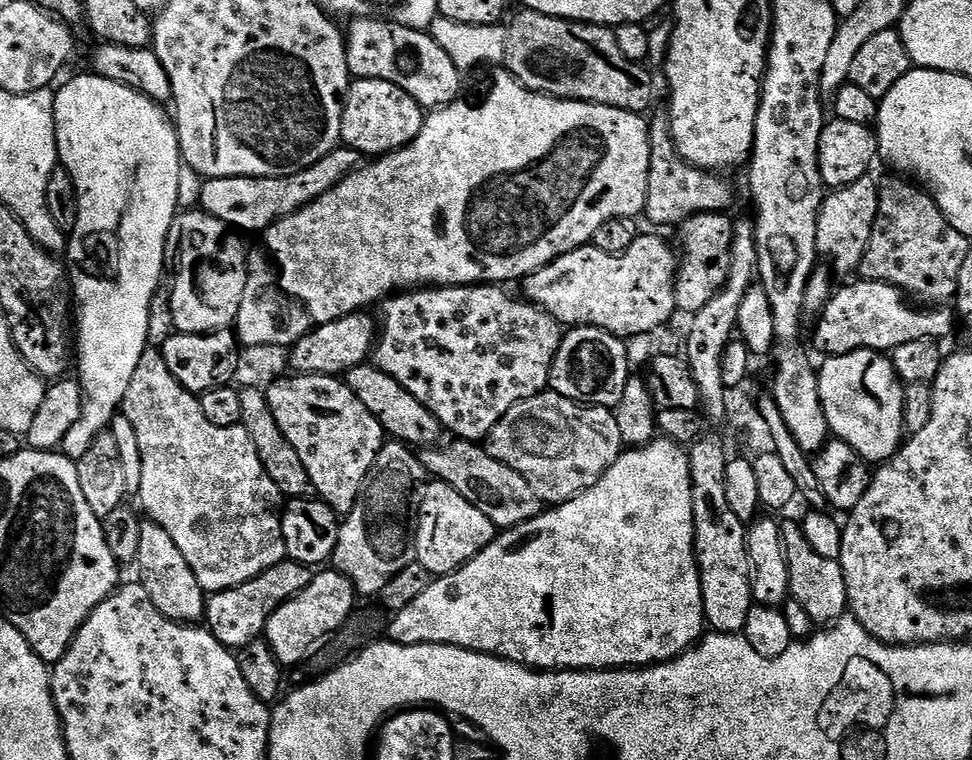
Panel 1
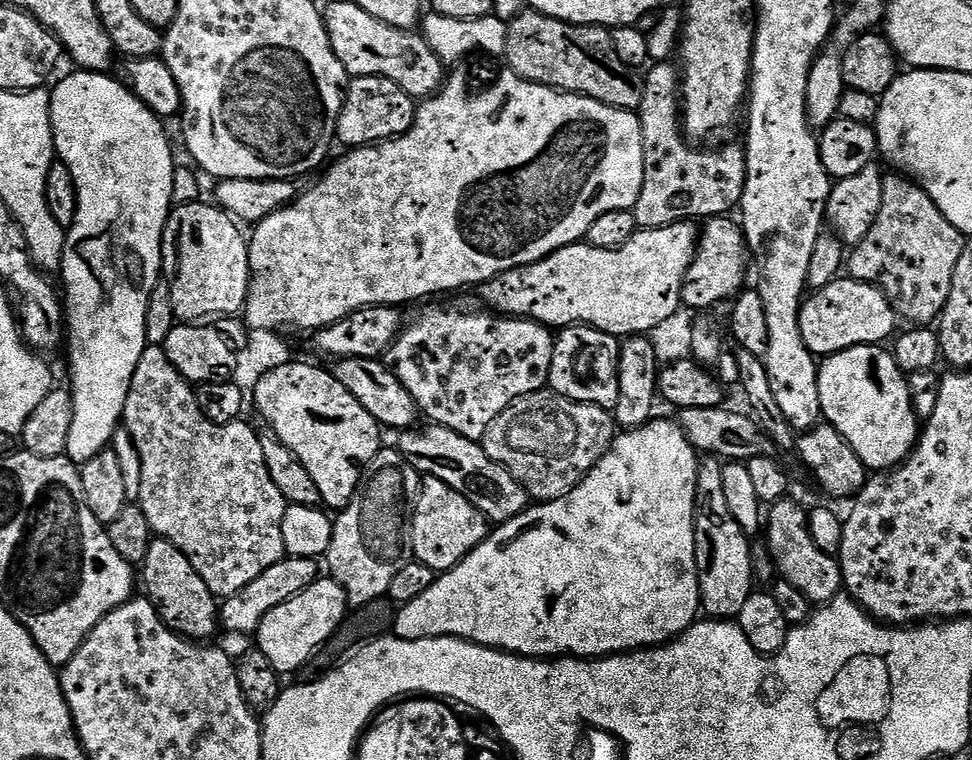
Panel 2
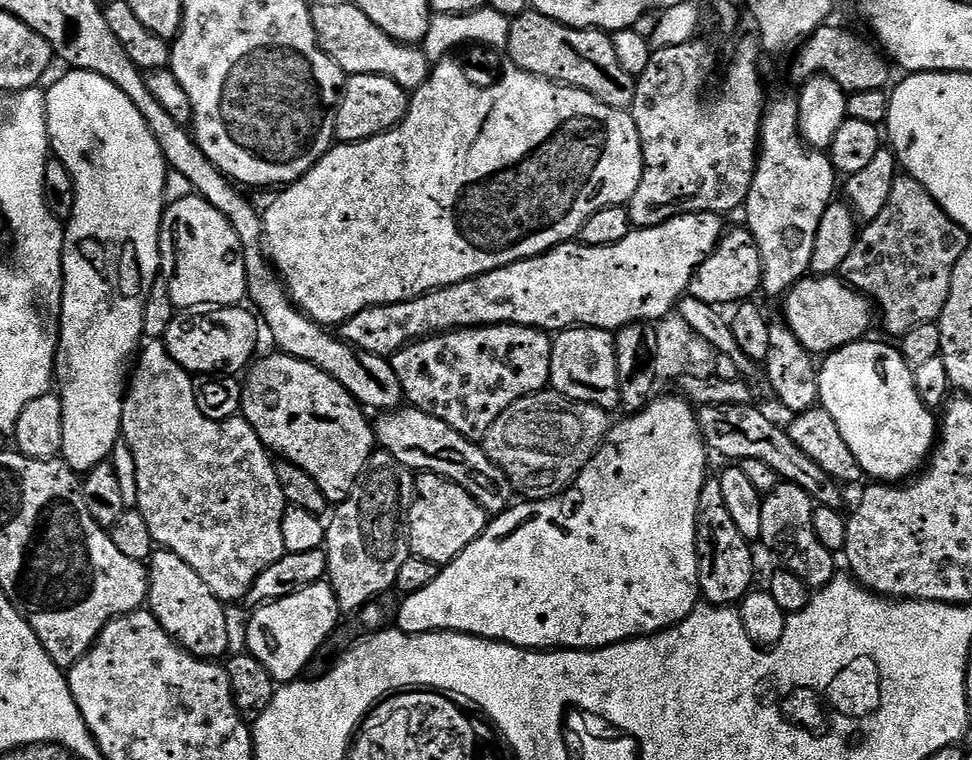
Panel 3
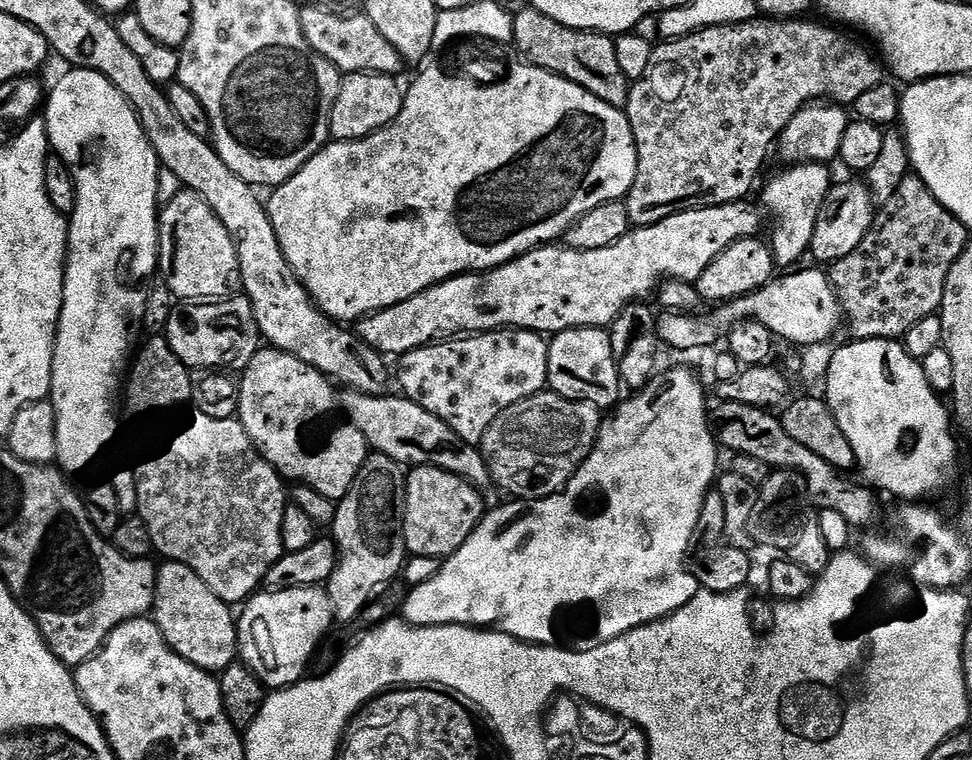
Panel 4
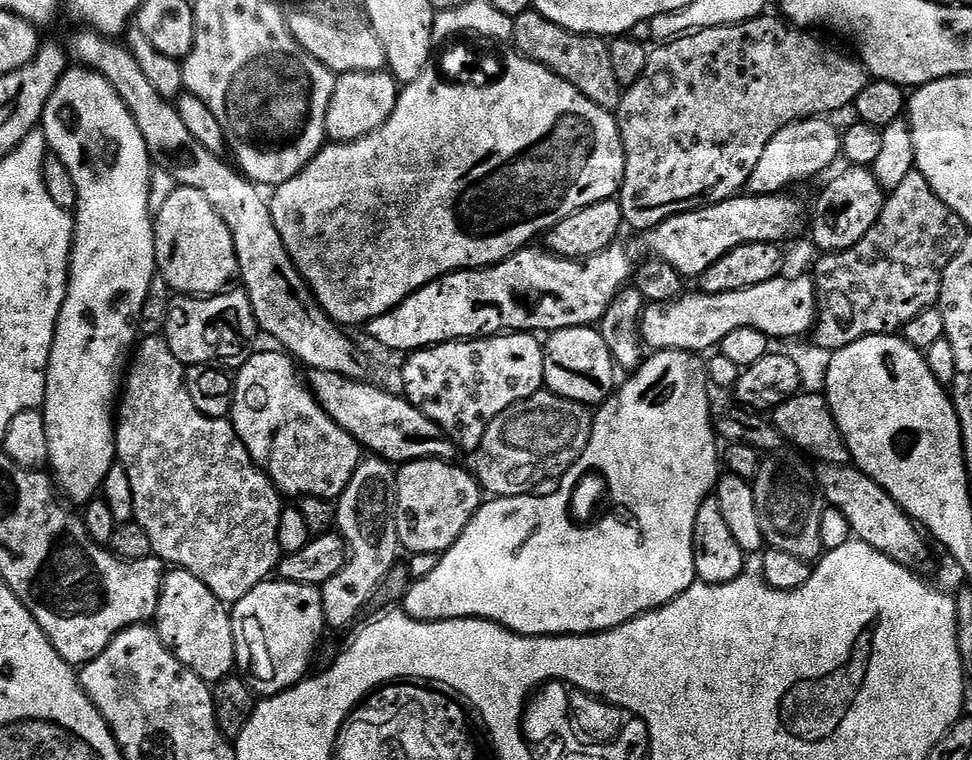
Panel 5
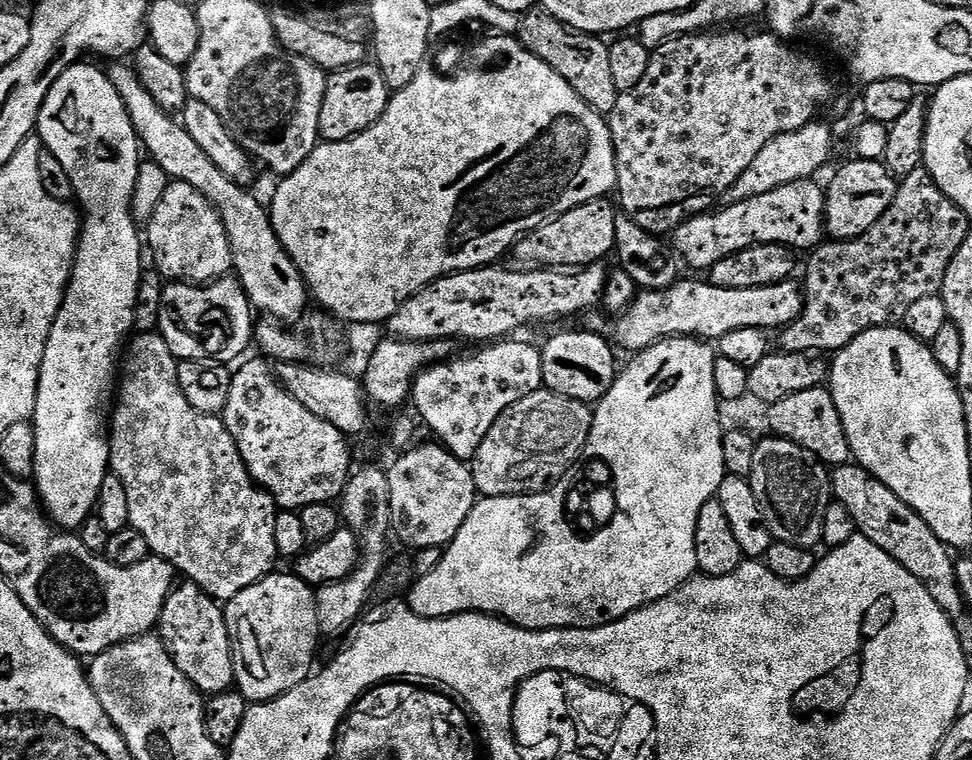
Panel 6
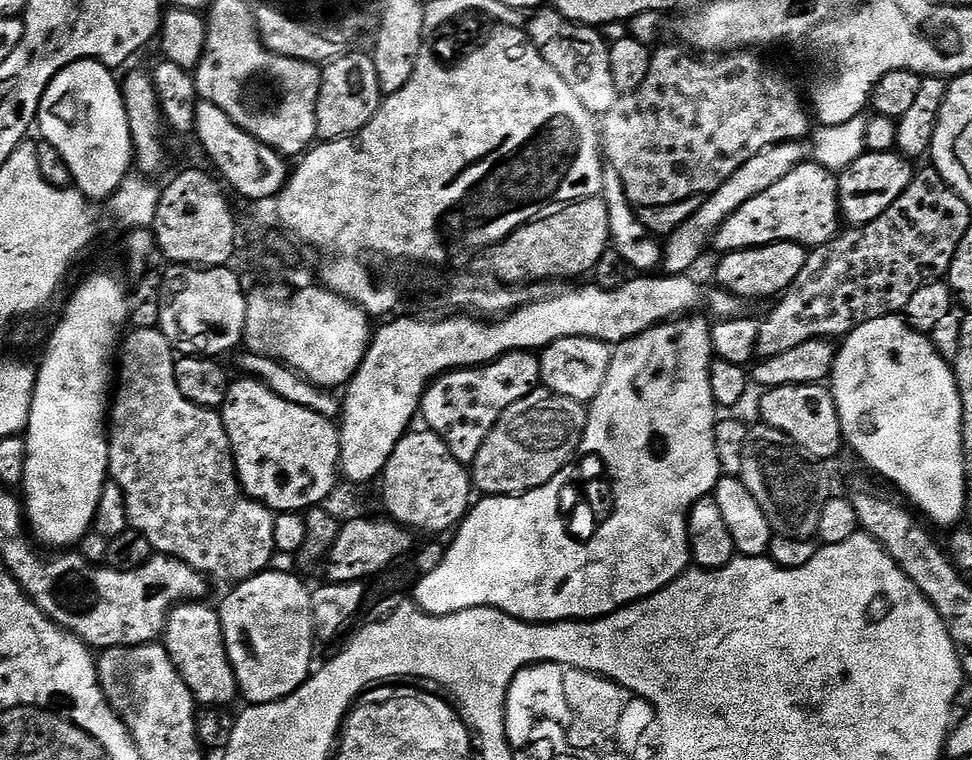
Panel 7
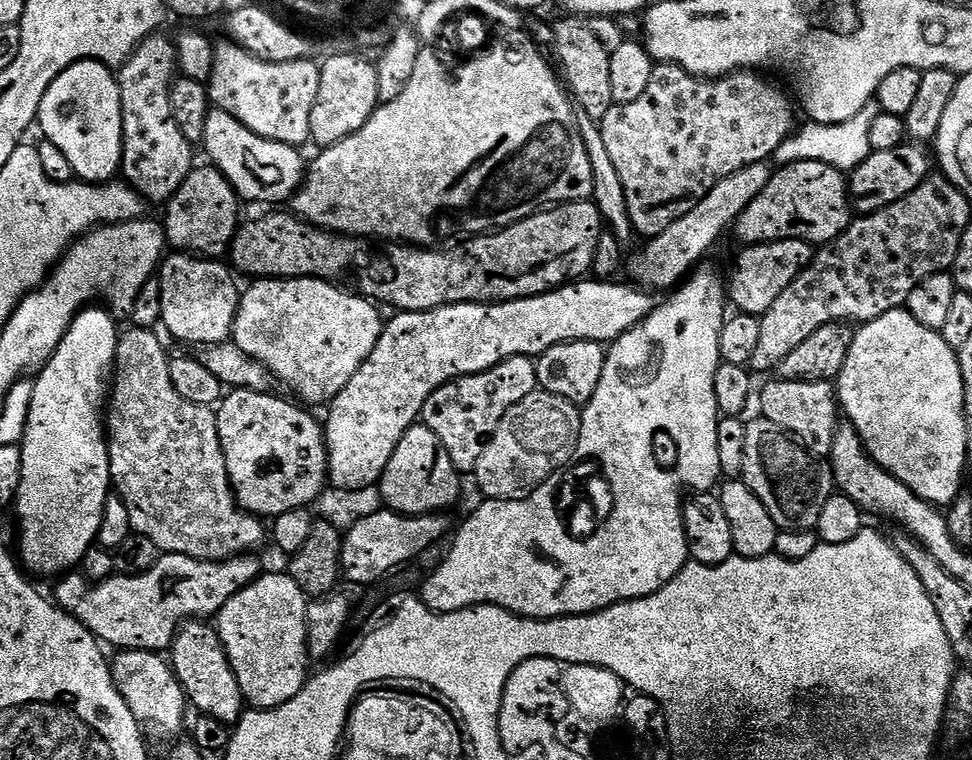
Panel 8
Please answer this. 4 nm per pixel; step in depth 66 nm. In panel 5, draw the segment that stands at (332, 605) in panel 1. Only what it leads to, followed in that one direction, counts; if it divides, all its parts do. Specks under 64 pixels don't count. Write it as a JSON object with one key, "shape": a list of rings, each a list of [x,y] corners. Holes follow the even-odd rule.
{"shape":[[[269,578],[263,584],[254,586],[246,598],[231,605],[234,642],[236,643],[236,667],[239,675],[247,680],[257,697],[276,696],[288,688],[295,688],[309,675],[308,667],[312,664],[312,655],[316,652],[316,643],[320,635],[326,632],[322,594],[314,584],[291,584],[289,580]]]}

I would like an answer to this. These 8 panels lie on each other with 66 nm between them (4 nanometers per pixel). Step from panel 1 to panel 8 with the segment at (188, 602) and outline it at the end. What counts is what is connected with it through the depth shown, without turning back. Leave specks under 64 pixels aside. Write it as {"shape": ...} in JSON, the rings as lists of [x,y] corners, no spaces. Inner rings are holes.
{"shape":[[[204,618],[185,620],[172,639],[170,663],[172,672],[184,688],[187,703],[191,707],[193,704],[196,712],[210,714],[210,718],[218,718],[218,722],[229,726],[239,724],[246,711],[246,701],[215,623]]]}

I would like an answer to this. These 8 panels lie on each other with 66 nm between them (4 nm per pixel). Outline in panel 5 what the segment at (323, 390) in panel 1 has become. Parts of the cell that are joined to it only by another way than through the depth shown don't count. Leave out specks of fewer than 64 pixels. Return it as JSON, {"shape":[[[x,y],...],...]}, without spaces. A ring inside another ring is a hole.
{"shape":[[[283,350],[260,351],[253,351],[239,365],[240,373],[234,376],[230,419],[238,438],[246,446],[252,461],[276,483],[276,489],[285,497],[335,501],[346,490],[350,478],[354,478],[354,470],[362,459],[360,444],[328,417],[328,411],[316,400],[315,392],[302,379],[301,369],[293,357]]]}

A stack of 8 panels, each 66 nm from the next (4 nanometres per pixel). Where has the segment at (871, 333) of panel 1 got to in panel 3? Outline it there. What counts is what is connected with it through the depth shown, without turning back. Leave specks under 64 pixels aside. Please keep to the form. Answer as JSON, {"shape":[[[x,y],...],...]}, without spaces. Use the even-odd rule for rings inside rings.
{"shape":[[[809,274],[787,292],[782,303],[784,303],[783,323],[788,325],[790,331],[798,338],[798,342],[802,342],[802,346],[807,352],[813,354],[836,352],[848,344],[854,344],[865,339],[871,333],[868,331],[872,328],[872,316],[874,320],[872,301],[867,296],[857,292],[849,284],[844,283],[839,275],[818,276]]]}

